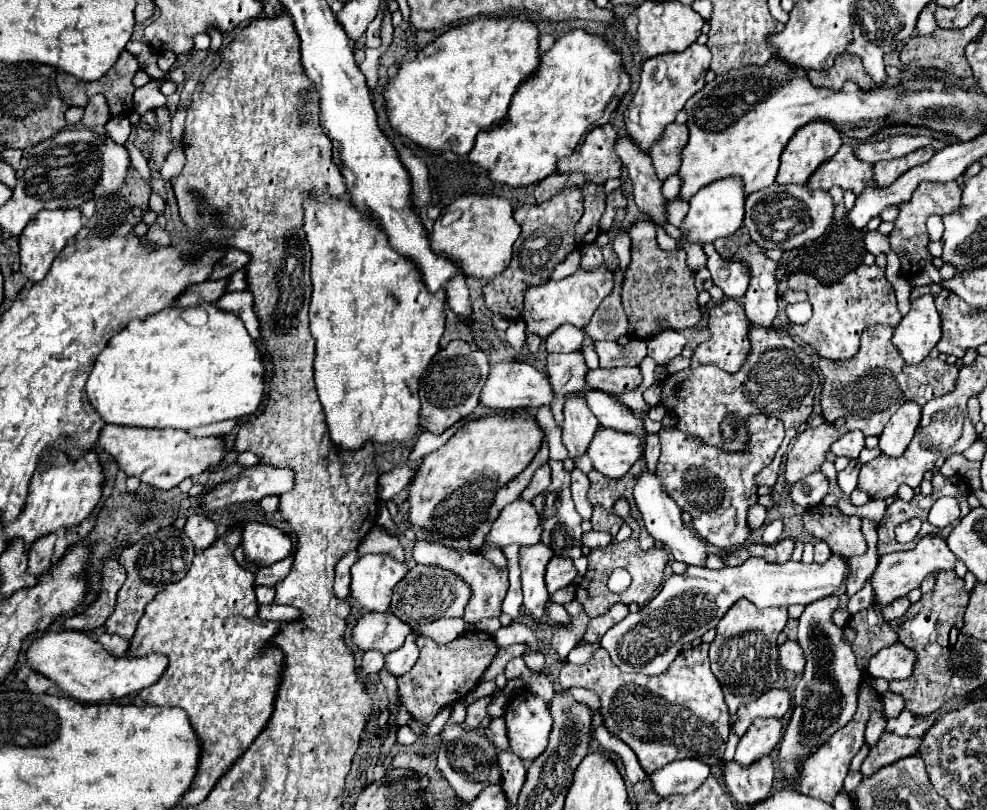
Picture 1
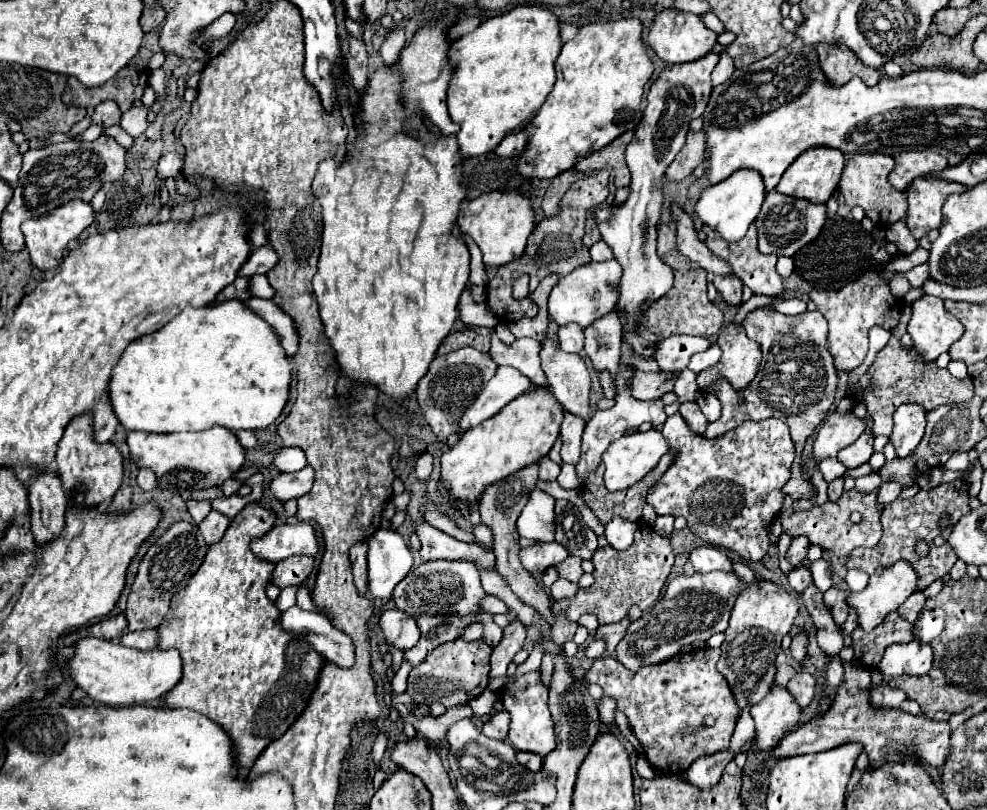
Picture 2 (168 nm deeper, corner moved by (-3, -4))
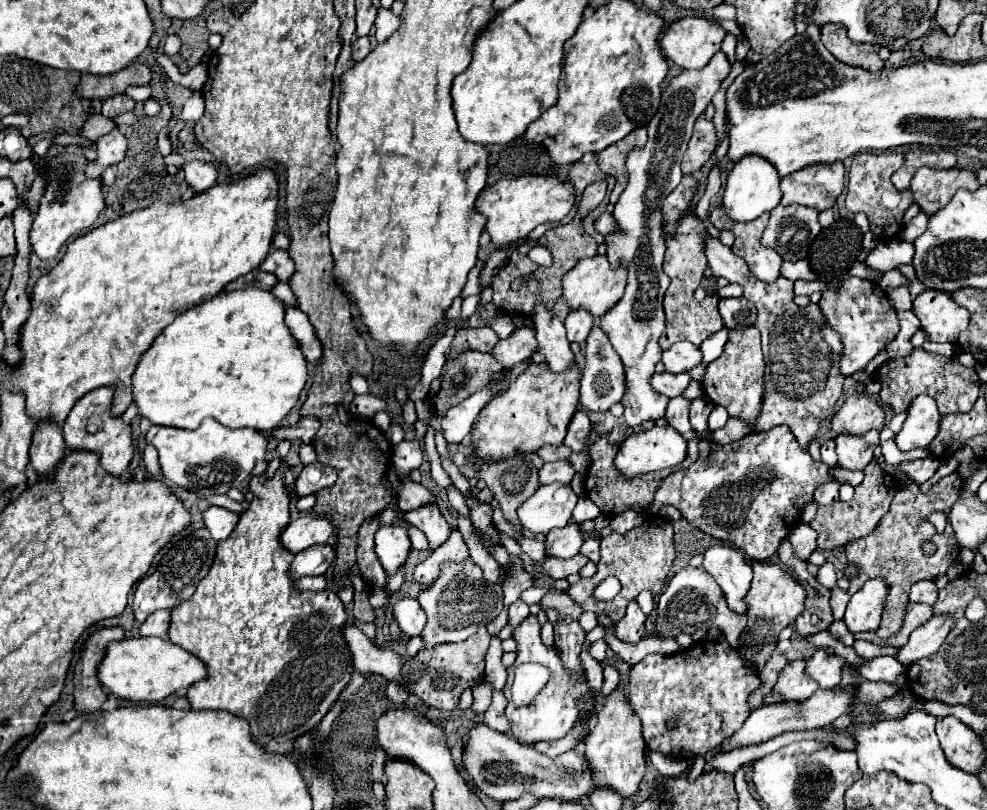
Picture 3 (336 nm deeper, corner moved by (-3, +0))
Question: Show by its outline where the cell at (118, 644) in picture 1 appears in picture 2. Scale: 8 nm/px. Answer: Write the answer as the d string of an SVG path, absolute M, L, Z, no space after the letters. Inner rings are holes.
M142 630L142 632L128 632L120 638L122 644L128 648L138 648L138 650L152 650L158 646L158 630Z

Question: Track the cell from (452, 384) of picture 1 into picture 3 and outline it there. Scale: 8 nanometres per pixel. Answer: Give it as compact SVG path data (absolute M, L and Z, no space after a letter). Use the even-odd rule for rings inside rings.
M468 350L468 352L462 352L460 356L456 356L454 360L446 360L444 368L442 368L442 374L438 380L432 382L430 386L430 402L434 406L434 410L438 412L438 416L444 416L452 406L460 404L464 398L472 396L474 392L478 392L480 388L484 388L494 374L498 374L502 370L502 364L498 364L494 360L492 354L484 354L484 352L474 352L474 350Z

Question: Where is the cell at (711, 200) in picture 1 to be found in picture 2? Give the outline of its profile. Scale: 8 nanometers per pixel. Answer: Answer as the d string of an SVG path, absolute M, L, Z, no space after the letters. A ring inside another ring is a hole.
M750 170L734 172L734 176L730 176L730 180L722 180L722 184L714 184L702 192L700 200L696 202L696 214L704 224L718 230L718 234L724 240L736 242L742 236L746 236L748 226L756 220L756 216L762 208L762 202L766 200L766 194L768 192L766 192L766 188L762 184L762 176L758 176L758 172L750 172Z

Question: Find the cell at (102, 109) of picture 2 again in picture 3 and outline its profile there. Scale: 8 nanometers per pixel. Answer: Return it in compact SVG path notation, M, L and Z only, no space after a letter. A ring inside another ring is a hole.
M118 94L118 96L112 96L112 98L106 98L102 102L102 116L106 118L116 118L120 116L122 112L128 112L128 110L134 110L136 104L126 96L126 94Z

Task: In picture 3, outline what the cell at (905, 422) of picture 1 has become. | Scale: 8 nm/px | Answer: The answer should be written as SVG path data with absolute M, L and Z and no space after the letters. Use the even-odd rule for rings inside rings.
M916 396L908 406L908 418L894 442L902 452L926 448L938 434L940 412L930 396Z

